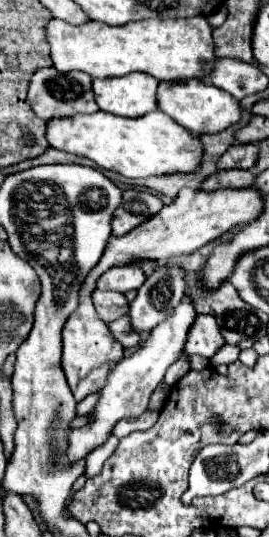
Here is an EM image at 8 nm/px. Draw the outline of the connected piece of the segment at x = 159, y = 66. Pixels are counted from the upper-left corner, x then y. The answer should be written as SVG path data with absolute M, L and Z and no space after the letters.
M205 16L139 20L127 26L103 26L95 20L83 26L71 26L55 18L47 24L51 60L61 74L81 70L91 78L117 78L131 72L145 72L165 82L185 82L211 74L217 60L211 32L213 28Z

